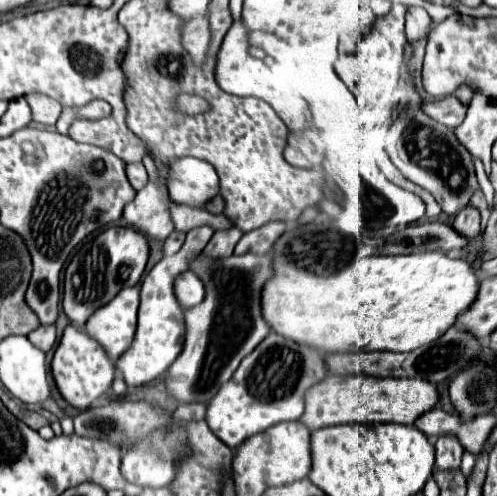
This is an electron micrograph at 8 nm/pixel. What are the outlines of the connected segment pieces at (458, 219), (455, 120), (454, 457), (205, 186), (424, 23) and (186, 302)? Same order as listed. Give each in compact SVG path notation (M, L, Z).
M468 203L464 209L460 209L460 213L456 213L452 225L458 233L466 237L476 237L480 231L480 211Z
M446 95L444 99L438 99L438 101L432 101L432 103L424 103L422 109L424 109L432 119L436 119L438 123L454 129L454 127L458 127L458 125L464 121L468 107L466 107L458 97Z
M442 435L436 439L436 469L448 471L448 469L460 469L462 461L462 445L452 435Z
M180 157L170 165L168 189L172 201L202 209L218 195L218 175L208 161Z
M408 7L406 13L406 37L408 41L418 41L422 37L428 37L428 31L432 27L432 19L424 7Z
M184 271L182 275L176 277L176 297L184 309L200 305L200 301L204 301L204 295L206 295L206 289L202 281L196 277L196 273Z

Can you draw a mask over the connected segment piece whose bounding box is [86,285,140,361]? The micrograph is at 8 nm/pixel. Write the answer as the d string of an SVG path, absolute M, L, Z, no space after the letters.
M140 287L124 289L116 295L116 301L98 309L86 323L86 331L94 337L108 355L116 361L126 349L130 349L136 333L136 315L140 305Z

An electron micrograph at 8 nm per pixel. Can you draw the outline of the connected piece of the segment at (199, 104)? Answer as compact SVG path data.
M180 93L176 97L176 111L184 113L184 115L198 115L198 113L206 113L210 111L210 103L198 95L188 95L188 93Z

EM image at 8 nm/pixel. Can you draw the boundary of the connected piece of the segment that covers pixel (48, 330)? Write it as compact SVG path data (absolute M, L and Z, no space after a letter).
M42 325L36 331L28 335L28 339L42 351L50 351L56 343L56 327L54 325Z

